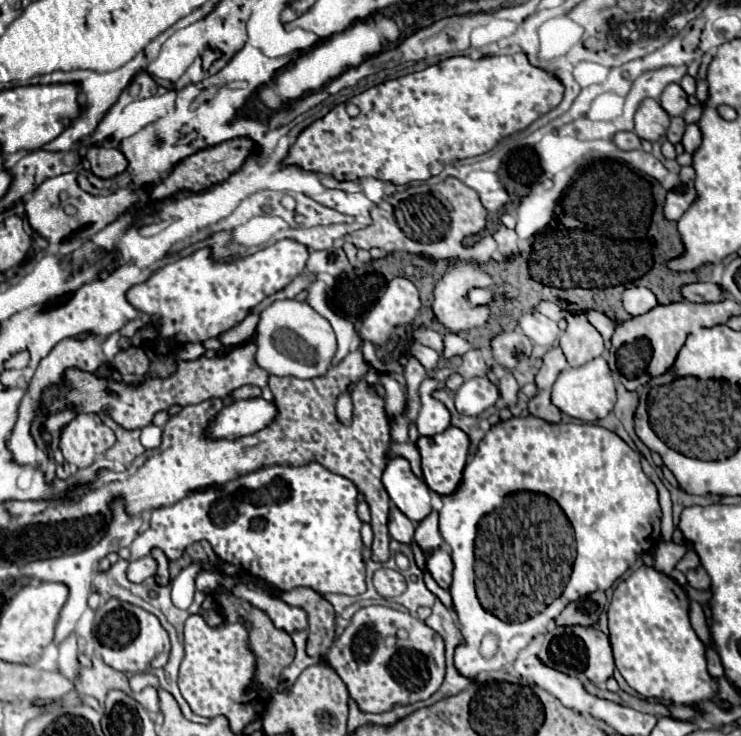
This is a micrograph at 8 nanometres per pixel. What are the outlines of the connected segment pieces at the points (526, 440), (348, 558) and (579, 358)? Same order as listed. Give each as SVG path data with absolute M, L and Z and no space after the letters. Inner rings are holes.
M534 415L528 417L512 417L510 421L500 421L488 429L484 435L484 441L480 441L478 451L474 455L474 461L470 461L464 467L464 475L460 485L452 495L442 495L442 509L438 517L440 535L444 541L452 547L452 605L454 613L458 617L458 629L464 637L460 645L454 649L454 667L462 677L476 679L482 671L500 671L506 663L514 663L518 653L528 647L528 643L544 633L546 625L560 615L560 611L576 601L582 595L594 593L594 591L606 591L618 577L622 577L628 567L638 559L640 553L646 553L652 549L652 545L660 543L660 503L658 503L658 489L656 485L646 477L642 471L640 455L630 449L616 433L592 425L592 423L548 423L544 419L538 419ZM519 491L528 491L552 497L564 513L568 513L568 521L574 530L576 541L576 559L572 565L573 571L560 599L556 599L540 617L532 617L532 621L524 621L524 625L504 625L504 621L492 617L492 613L484 613L480 609L480 601L475 588L475 538L478 532L478 521L484 513L490 513L504 503L504 498ZM488 631L496 631L502 639L502 657L482 657L480 643L482 637Z
M308 463L300 467L262 467L220 487L196 491L188 499L174 505L154 509L150 527L140 533L130 545L130 561L150 555L152 549L162 549L166 557L174 561L180 559L182 551L188 545L206 539L222 561L242 567L250 575L260 577L262 581L274 585L280 591L290 591L294 587L310 587L320 595L362 595L366 591L366 565L362 557L362 521L356 515L356 497L358 489L350 479L330 473L320 463Z
M568 313L566 321L568 327L560 337L560 347L570 367L580 367L604 353L602 335L590 325L584 313Z

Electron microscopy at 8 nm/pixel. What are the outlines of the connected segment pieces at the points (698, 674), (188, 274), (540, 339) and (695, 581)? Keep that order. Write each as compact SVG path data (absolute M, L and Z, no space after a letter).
M648 565L636 569L614 591L608 609L608 627L610 627L610 643L612 643L616 667L620 669L628 685L634 691L638 691L642 697L690 705L690 703L700 703L704 699L712 699L716 695L718 691L716 679L710 677L706 669L706 655L704 655L706 647L696 637L688 619L688 597L672 577Z
M294 239L276 241L252 255L236 257L232 261L212 259L212 249L202 247L192 255L154 271L144 283L132 285L126 291L126 299L138 313L150 317L144 327L158 327L160 337L168 343L204 343L210 337L218 339L244 321L260 301L282 291L302 273L308 255L308 247Z
M536 309L522 313L520 319L518 319L518 327L522 329L522 333L524 333L532 343L536 343L536 345L546 345L546 347L554 345L554 341L556 341L558 335L560 335L558 325L556 325L552 319L544 317L544 315L542 315L540 311L536 311Z
M702 567L690 569L686 573L686 579L688 579L688 585L694 587L694 589L708 589L710 587L710 577L708 577L708 573Z

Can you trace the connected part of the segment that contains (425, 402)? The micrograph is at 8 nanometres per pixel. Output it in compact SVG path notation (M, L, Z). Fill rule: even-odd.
M426 378L420 385L420 413L416 419L416 429L422 437L432 437L436 433L442 433L450 425L450 413L448 409L432 397L439 382L432 378Z

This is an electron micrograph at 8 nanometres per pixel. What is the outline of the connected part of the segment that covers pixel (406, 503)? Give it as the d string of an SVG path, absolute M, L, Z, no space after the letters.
M392 457L384 469L382 483L392 499L392 503L414 523L420 523L430 511L430 489L428 485L418 479L408 459Z

